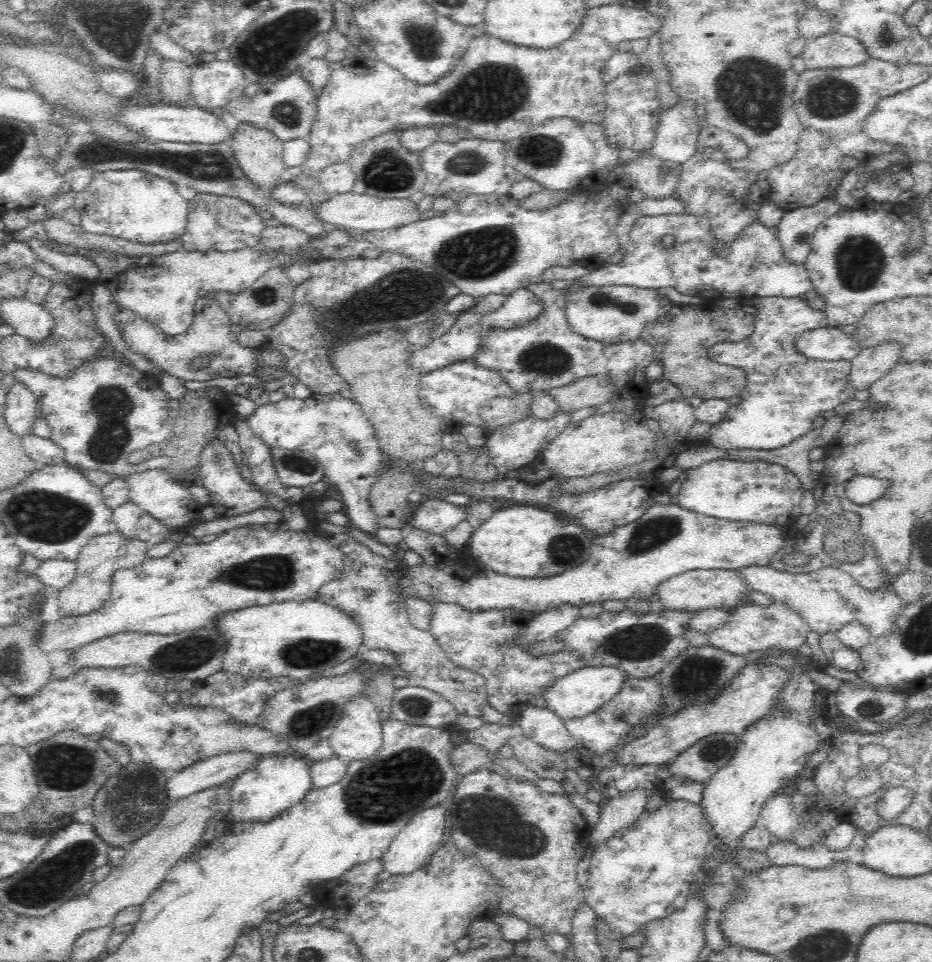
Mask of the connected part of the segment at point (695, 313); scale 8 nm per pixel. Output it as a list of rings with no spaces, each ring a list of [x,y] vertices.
[[[677,305],[664,315],[660,322],[652,323],[642,334],[642,339],[654,350],[656,360],[664,364],[663,376],[674,383],[680,393],[690,399],[699,396],[730,399],[740,396],[748,380],[746,371],[737,367],[720,365],[707,358],[708,351],[727,340],[750,339],[754,330],[754,318],[743,309],[694,310],[691,305]]]

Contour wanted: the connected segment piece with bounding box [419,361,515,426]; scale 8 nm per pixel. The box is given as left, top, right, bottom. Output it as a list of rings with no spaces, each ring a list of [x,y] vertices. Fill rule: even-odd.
[[[472,361],[472,366],[458,366],[458,364],[449,365],[448,368],[440,369],[438,372],[434,371],[436,380],[430,380],[430,376],[422,377],[422,384],[419,391],[419,400],[425,409],[430,409],[431,412],[440,417],[442,420],[452,420],[452,422],[460,422],[460,424],[474,424],[481,426],[480,421],[480,406],[490,398],[497,397],[514,397],[515,393],[511,387],[500,377],[498,371],[488,370],[477,367]],[[438,376],[444,376],[444,380],[438,380]]]

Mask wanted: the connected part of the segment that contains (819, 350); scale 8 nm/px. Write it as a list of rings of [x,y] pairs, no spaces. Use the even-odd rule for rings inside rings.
[[[827,325],[802,332],[795,348],[805,358],[820,362],[851,362],[863,350],[849,334]]]

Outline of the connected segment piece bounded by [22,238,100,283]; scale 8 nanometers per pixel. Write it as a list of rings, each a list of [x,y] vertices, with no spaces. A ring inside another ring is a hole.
[[[24,238],[22,242],[26,243],[42,262],[49,264],[60,273],[73,274],[75,277],[86,279],[92,283],[100,276],[98,265],[94,264],[90,258],[59,253],[37,238]]]

